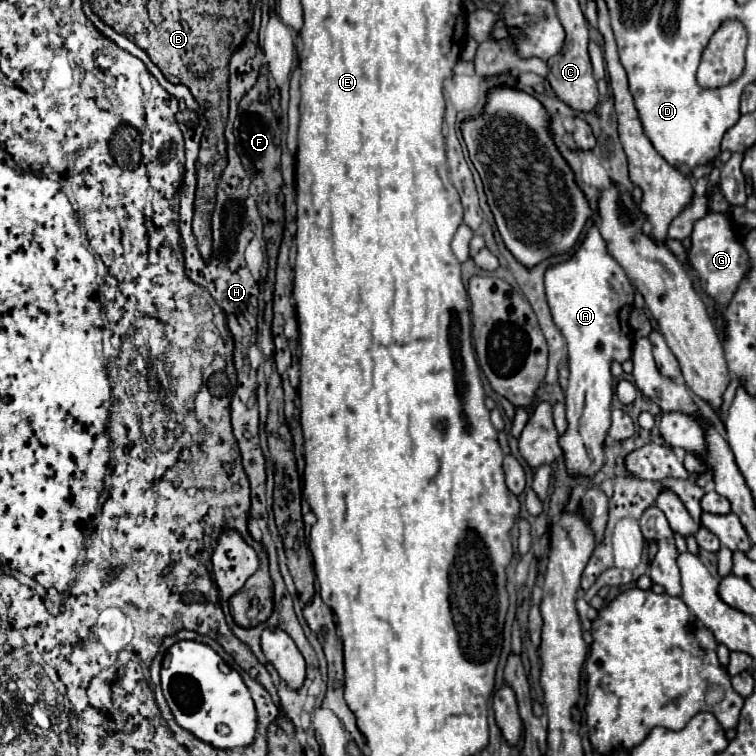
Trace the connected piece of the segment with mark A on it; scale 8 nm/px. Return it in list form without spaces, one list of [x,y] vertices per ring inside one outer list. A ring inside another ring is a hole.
[[[591,227],[587,231],[587,237],[585,241],[581,243],[581,247],[577,249],[577,253],[565,261],[565,263],[559,263],[551,269],[547,269],[545,273],[545,293],[547,293],[547,301],[549,301],[549,307],[551,307],[551,315],[553,315],[553,321],[555,325],[561,329],[565,341],[567,341],[567,349],[569,349],[569,369],[571,369],[571,375],[569,375],[569,383],[567,383],[567,391],[565,391],[565,409],[567,409],[567,429],[565,433],[559,437],[559,445],[563,447],[563,457],[565,457],[565,465],[567,465],[567,473],[573,475],[573,477],[593,477],[595,473],[601,471],[603,463],[605,463],[605,453],[603,453],[603,445],[605,445],[605,437],[607,437],[607,431],[611,427],[611,397],[613,397],[613,377],[609,373],[609,365],[611,361],[627,361],[631,359],[631,329],[629,329],[629,311],[631,311],[631,305],[633,305],[633,285],[631,281],[627,279],[625,271],[619,267],[619,263],[611,257],[611,253],[607,251],[607,243],[605,239],[601,237],[599,229],[597,227]]]

